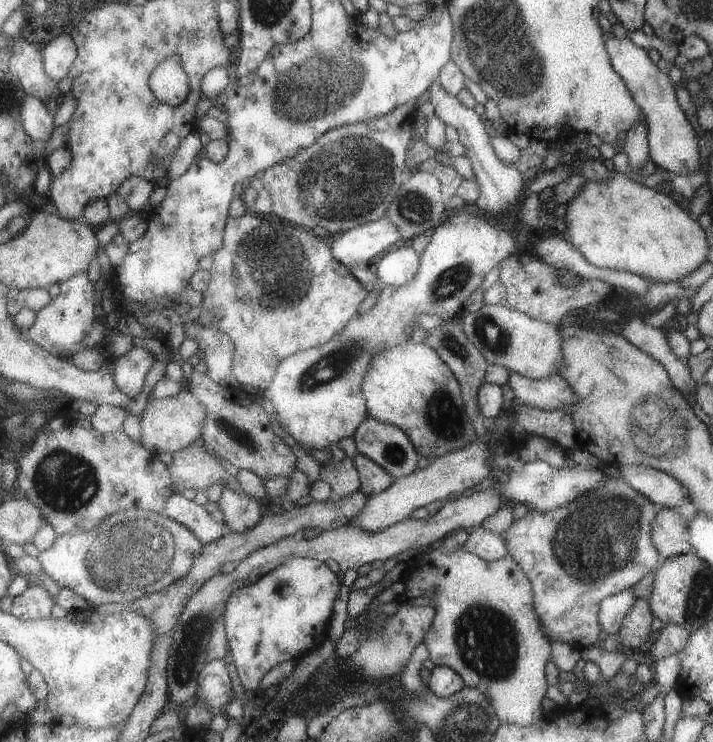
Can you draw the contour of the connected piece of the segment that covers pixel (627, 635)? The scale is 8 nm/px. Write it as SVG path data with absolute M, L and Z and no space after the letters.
M644 598L637 599L630 612L624 616L619 629L622 646L638 650L650 639L653 620L649 602Z

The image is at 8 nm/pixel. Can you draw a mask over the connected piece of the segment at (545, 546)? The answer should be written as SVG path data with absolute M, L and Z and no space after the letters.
M609 477L600 488L588 492L588 494L582 494L578 498L574 498L572 502L556 508L556 510L550 510L550 512L538 512L538 510L529 510L526 516L516 520L506 531L506 549L508 555L512 556L514 562L520 566L521 571L524 572L525 576L528 576L530 585L532 586L532 605L534 611L540 620L541 626L544 626L546 636L550 642L562 642L562 644L568 644L572 648L578 650L584 650L593 646L599 639L600 636L600 624L598 624L598 612L600 604L608 597L619 594L626 590L626 588L632 588L635 586L648 572L657 570L662 562L660 552L656 550L656 546L652 544L652 520L656 518L656 514L663 508L659 503L654 503L650 498L636 492L634 488L630 488L626 482L621 478Z

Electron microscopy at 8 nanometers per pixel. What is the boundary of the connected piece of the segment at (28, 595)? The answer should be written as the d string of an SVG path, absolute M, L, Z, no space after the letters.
M30 586L15 598L11 614L28 621L48 619L52 617L56 604L54 596L44 586Z

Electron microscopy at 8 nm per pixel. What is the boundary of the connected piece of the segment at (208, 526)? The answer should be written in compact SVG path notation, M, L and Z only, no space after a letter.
M177 493L168 500L163 514L187 525L204 544L214 544L226 538L231 529L226 520L217 520L205 507Z

